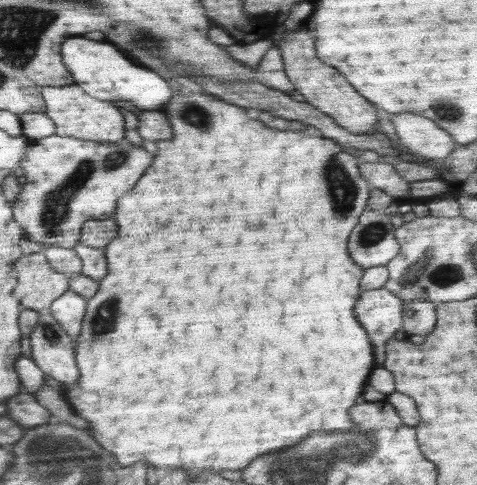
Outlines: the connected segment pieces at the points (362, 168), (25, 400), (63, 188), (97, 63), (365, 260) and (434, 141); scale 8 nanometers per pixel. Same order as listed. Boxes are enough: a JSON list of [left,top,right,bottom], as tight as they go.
[[358,160,411,199],[6,391,53,428],[14,134,152,249],[61,36,172,111],[350,209,398,269],[390,112,457,161]]

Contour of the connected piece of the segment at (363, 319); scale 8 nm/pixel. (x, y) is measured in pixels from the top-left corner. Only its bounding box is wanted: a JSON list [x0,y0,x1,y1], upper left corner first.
[354,287,403,369]

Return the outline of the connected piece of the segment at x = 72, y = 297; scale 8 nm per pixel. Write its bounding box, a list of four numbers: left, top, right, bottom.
[48,290,88,340]

